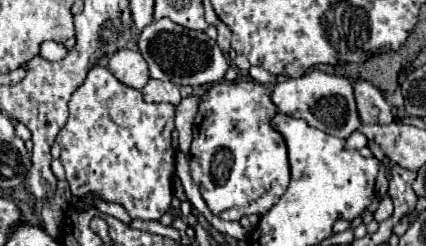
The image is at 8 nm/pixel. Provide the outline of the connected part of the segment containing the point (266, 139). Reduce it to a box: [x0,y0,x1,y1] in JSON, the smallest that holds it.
[190,81,290,221]

